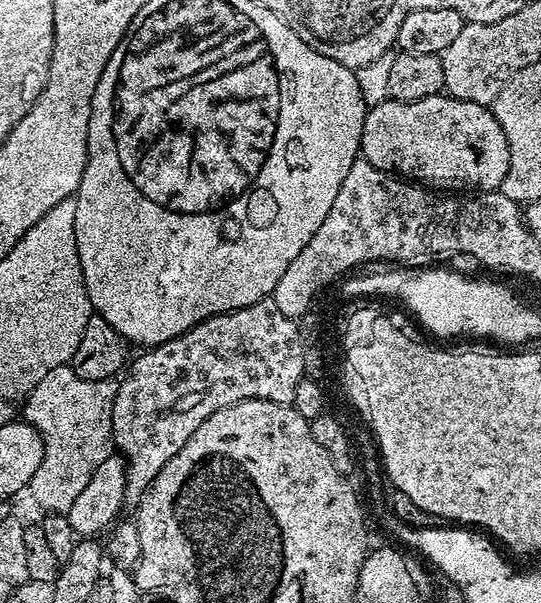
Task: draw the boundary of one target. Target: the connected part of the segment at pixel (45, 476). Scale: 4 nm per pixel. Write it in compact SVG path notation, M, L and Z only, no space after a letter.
M69 365L52 369L32 389L20 415L42 435L44 457L28 488L46 513L66 513L91 480L97 466L112 454L110 410L118 392L114 379L84 381Z

